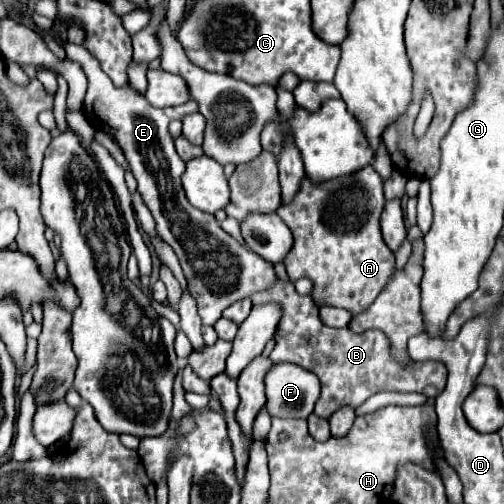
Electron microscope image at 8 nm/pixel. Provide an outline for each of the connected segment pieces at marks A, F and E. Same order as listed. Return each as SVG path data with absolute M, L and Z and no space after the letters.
M365 165L363 169L359 169L351 175L329 179L323 183L313 183L309 177L303 177L301 187L299 187L297 195L293 197L293 201L287 205L283 203L277 209L279 217L287 223L287 227L293 233L293 247L289 249L289 253L283 259L287 275L293 283L303 277L313 281L311 297L317 307L323 307L323 305L341 307L341 309L347 309L349 313L357 315L359 311L363 311L367 305L371 305L375 301L379 291L391 279L391 275L395 271L395 257L391 255L389 247L383 243L381 227L379 227L383 203L385 203L383 179L371 165Z
M291 363L273 365L265 379L265 393L269 415L307 419L319 397L319 379Z
M65 43L65 51L71 61L77 61L83 67L89 79L83 103L85 117L93 123L95 129L109 133L115 139L115 143L123 149L131 171L139 183L137 189L145 205L153 213L159 237L165 243L169 243L179 257L189 285L189 293L197 303L203 325L215 325L225 307L247 297L247 293L267 289L267 285L275 281L275 271L271 263L267 263L251 249L239 245L231 235L227 235L217 225L217 219L211 213L191 207L191 203L187 203L183 195L183 161L175 151L173 137L167 127L173 119L183 119L183 115L197 111L197 103L187 101L183 105L167 109L151 107L147 99L133 87L115 87L111 79L101 71L99 61L85 47Z

